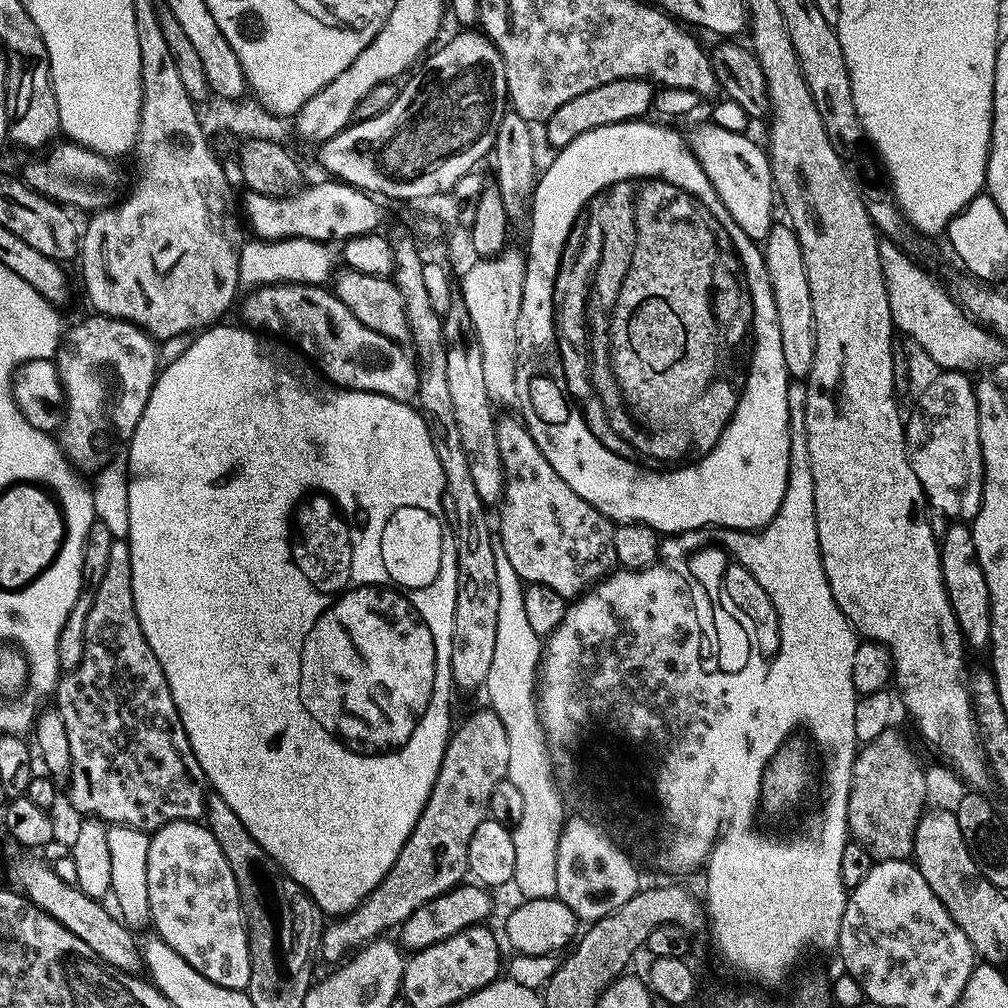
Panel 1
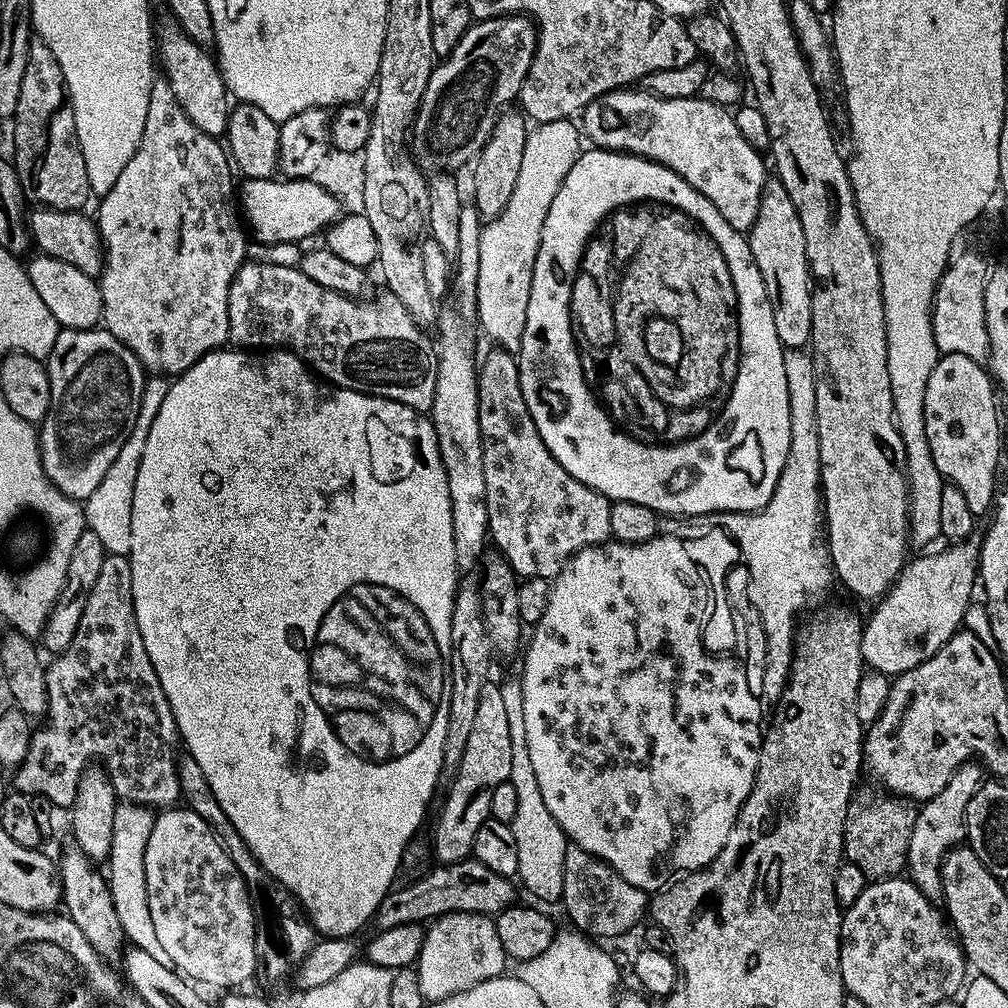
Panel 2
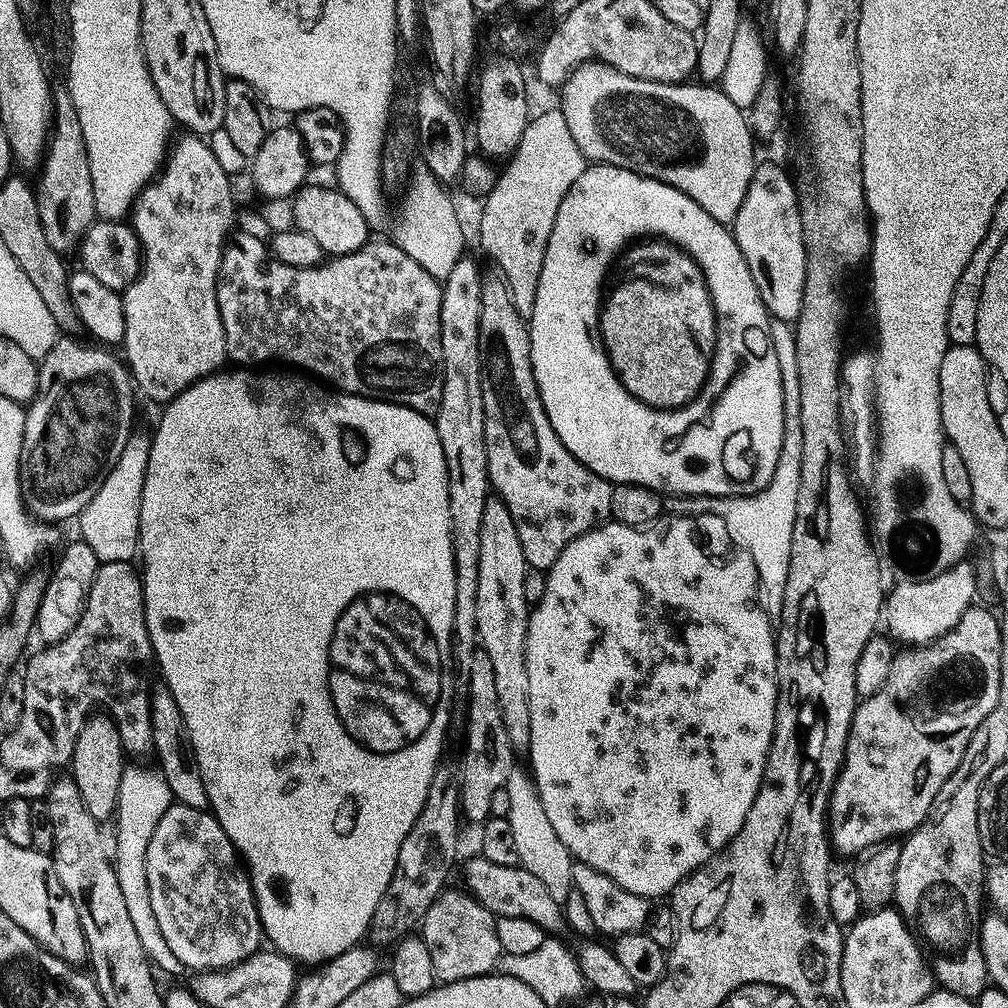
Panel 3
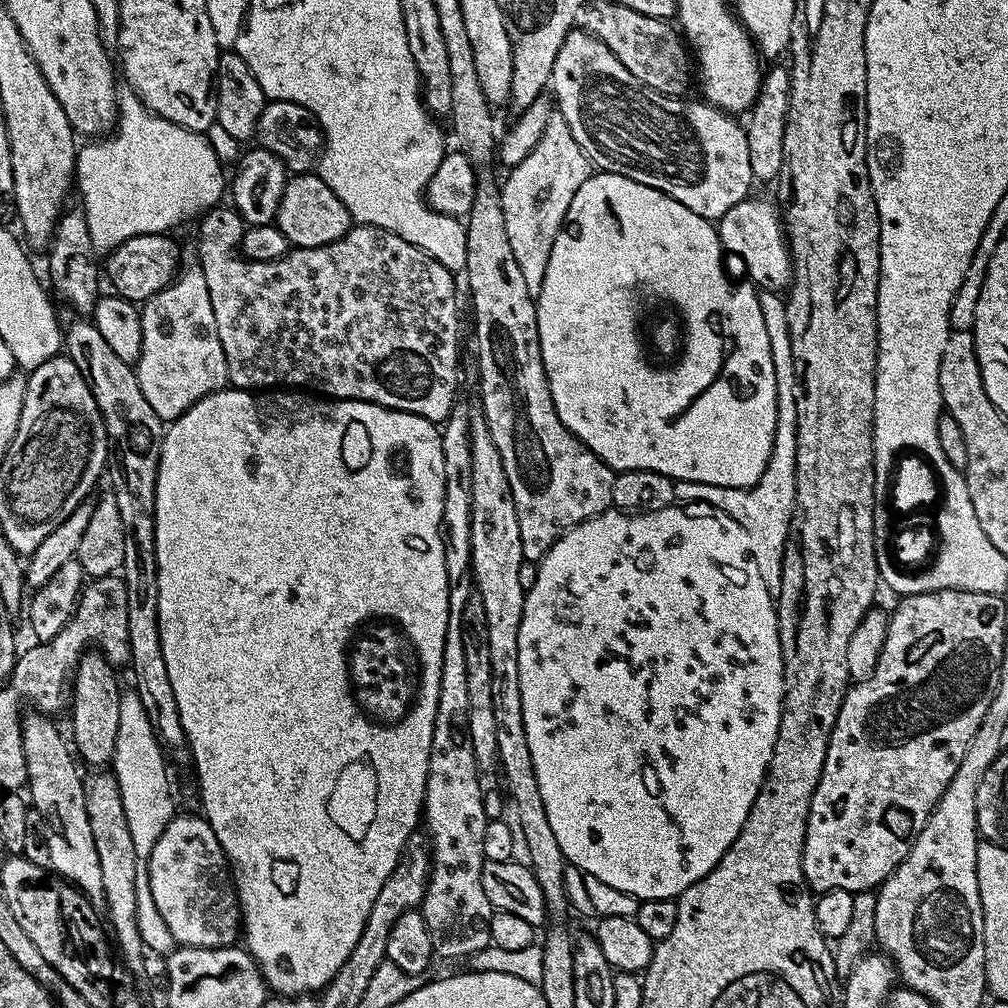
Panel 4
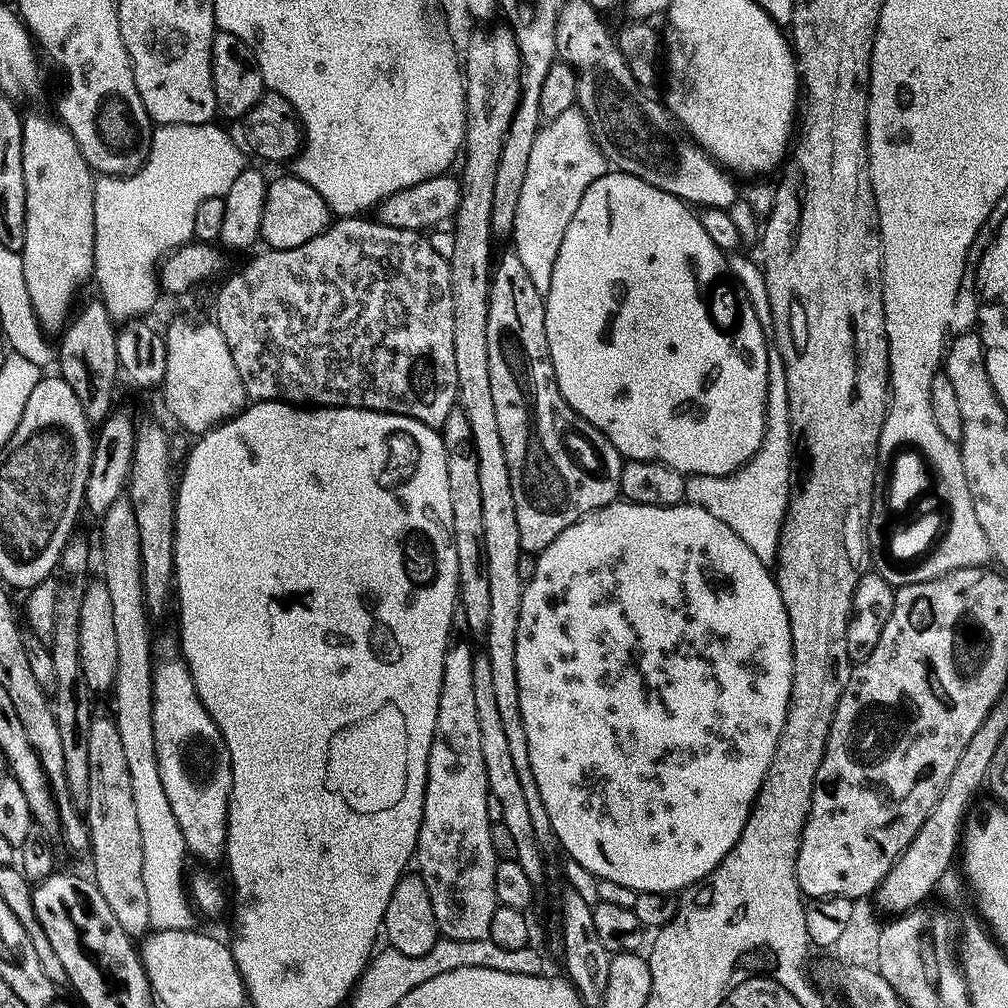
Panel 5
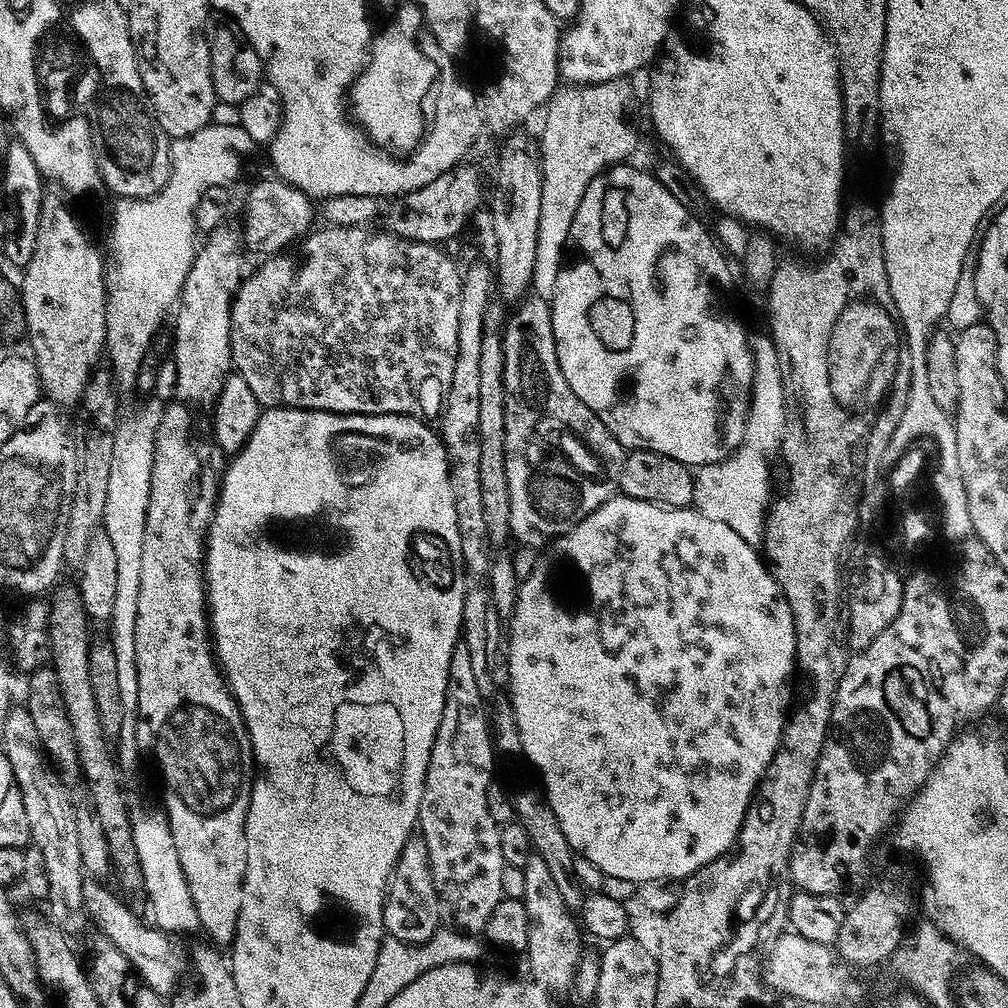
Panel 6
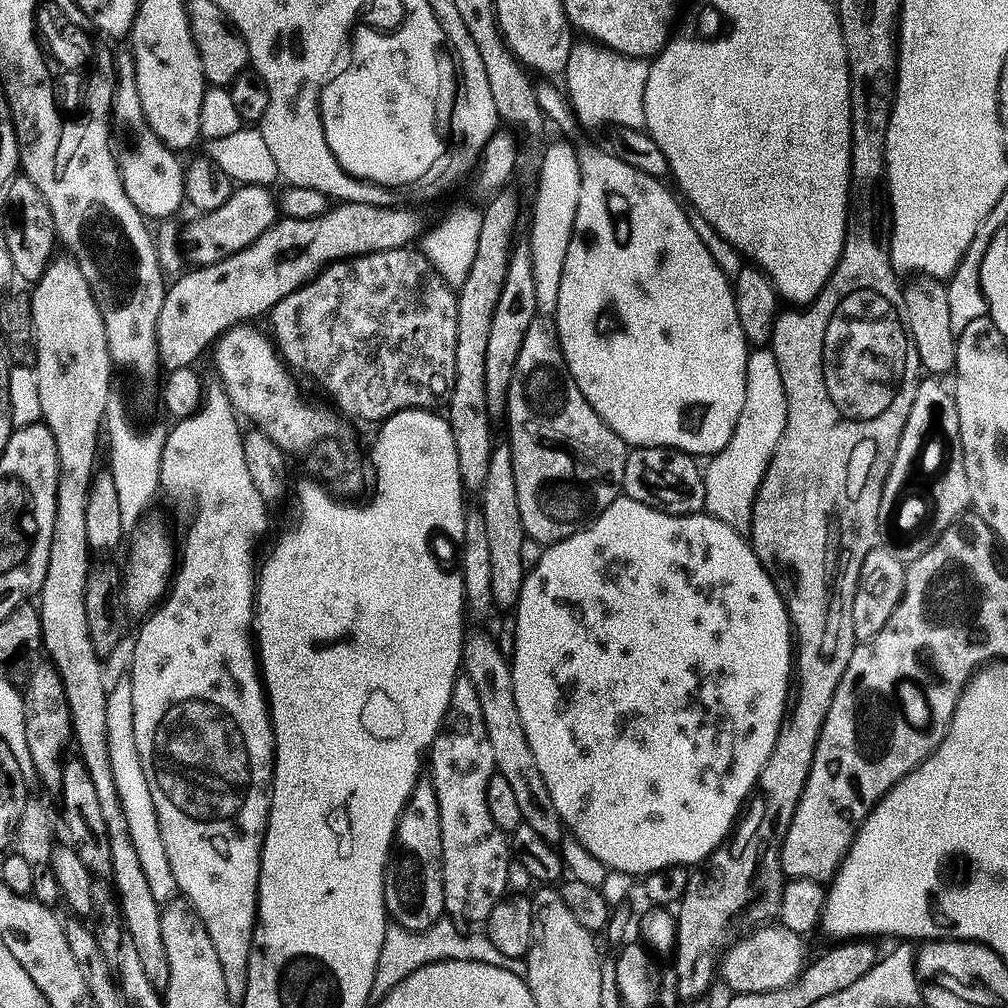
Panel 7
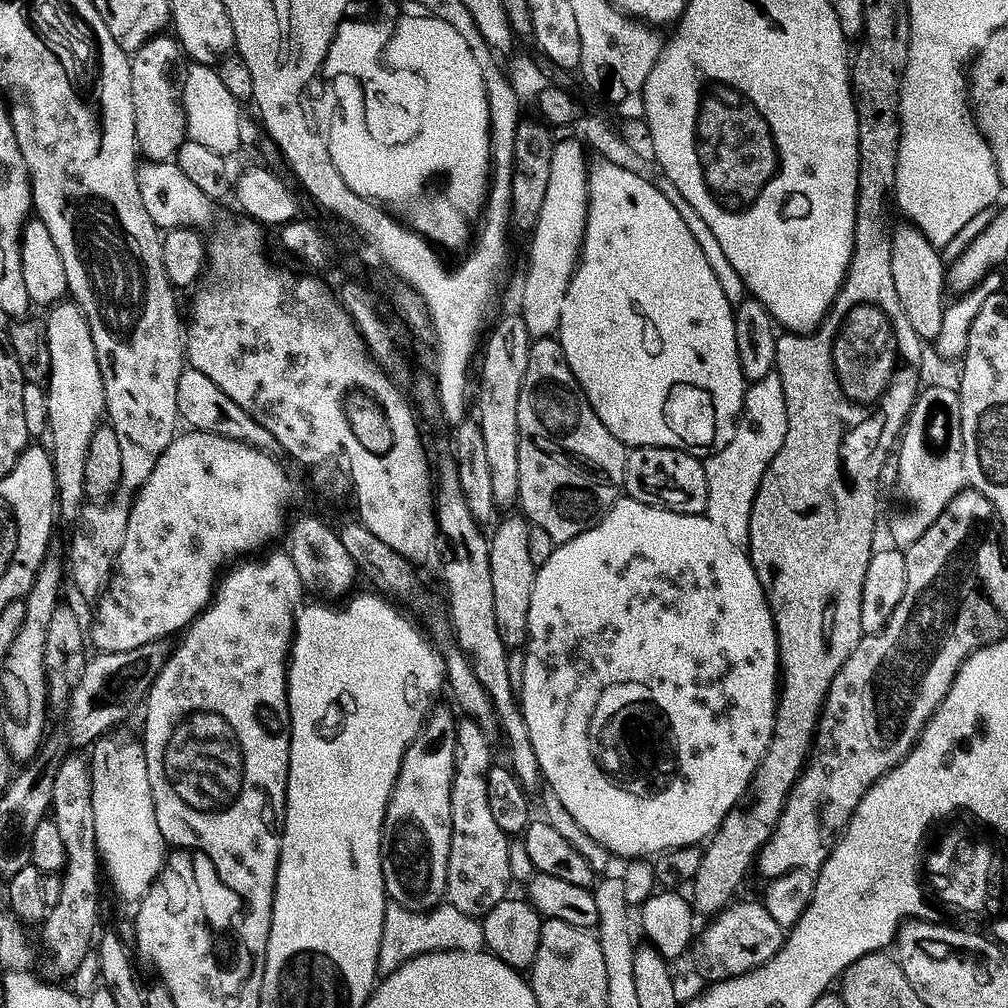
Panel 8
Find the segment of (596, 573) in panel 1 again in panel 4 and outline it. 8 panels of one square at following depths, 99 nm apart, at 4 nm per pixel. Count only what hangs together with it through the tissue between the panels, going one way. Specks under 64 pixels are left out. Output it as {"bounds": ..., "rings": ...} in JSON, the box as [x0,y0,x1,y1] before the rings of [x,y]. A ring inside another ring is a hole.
{"bounds":[466,171,617,564],"rings":[[[481,171],[476,178],[476,197],[472,207],[472,215],[467,217],[466,227],[468,230],[468,286],[472,290],[472,304],[476,307],[476,344],[480,347],[480,396],[484,399],[482,411],[490,426],[490,432],[494,438],[494,444],[502,454],[502,462],[506,466],[506,478],[510,478],[510,490],[514,490],[514,506],[518,506],[518,527],[522,530],[522,554],[529,564],[539,564],[544,555],[560,541],[572,528],[579,524],[593,520],[609,511],[613,507],[614,482],[617,473],[613,472],[606,462],[599,460],[582,441],[579,440],[558,418],[558,410],[554,406],[554,398],[550,394],[550,382],[546,374],[546,366],[542,362],[542,346],[538,334],[538,314],[536,313],[537,301],[530,294],[530,286],[526,286],[526,278],[518,267],[518,260],[514,258],[514,250],[510,250],[510,236],[506,234],[506,220],[502,210],[502,198],[504,197],[501,185],[496,184],[496,176],[492,172]]]}

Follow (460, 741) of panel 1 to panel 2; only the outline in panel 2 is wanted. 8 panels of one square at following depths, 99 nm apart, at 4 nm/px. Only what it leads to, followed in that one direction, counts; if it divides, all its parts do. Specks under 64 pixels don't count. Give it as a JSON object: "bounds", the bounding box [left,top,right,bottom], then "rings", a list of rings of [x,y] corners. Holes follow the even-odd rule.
{"bounds":[434,682,514,866],"rings":[[[490,682],[486,686],[486,690],[482,690],[482,703],[478,705],[478,714],[474,721],[474,731],[470,733],[470,744],[466,746],[466,752],[462,758],[462,766],[458,770],[458,774],[451,781],[452,789],[448,792],[448,801],[444,804],[444,809],[440,812],[440,821],[436,824],[436,848],[434,844],[434,856],[440,859],[439,863],[441,865],[447,866],[449,864],[460,864],[466,859],[469,859],[473,855],[473,848],[476,842],[476,835],[479,834],[479,830],[483,827],[485,821],[489,819],[490,816],[490,801],[497,790],[500,787],[507,785],[512,778],[512,763],[514,762],[514,746],[512,745],[512,735],[510,734],[510,713],[506,711],[506,698],[504,697],[504,689],[496,682]]]}

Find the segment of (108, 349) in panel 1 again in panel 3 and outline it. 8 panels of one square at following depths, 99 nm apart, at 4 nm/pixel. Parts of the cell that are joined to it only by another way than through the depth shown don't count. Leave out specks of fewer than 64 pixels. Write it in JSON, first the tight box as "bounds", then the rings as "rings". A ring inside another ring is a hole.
{"bounds":[20,338,138,522],"rings":[[[61,338],[53,348],[47,349],[48,357],[40,364],[40,381],[38,382],[38,394],[33,398],[26,412],[26,434],[24,435],[24,449],[20,459],[20,485],[24,494],[24,503],[35,519],[41,522],[57,522],[56,520],[75,521],[81,512],[90,506],[94,494],[102,490],[102,482],[118,466],[118,458],[122,458],[122,450],[126,450],[126,442],[130,442],[136,424],[136,396],[138,389],[135,380],[132,379],[132,370],[119,355],[111,356],[111,351],[100,346],[87,348],[79,344],[76,338]]]}

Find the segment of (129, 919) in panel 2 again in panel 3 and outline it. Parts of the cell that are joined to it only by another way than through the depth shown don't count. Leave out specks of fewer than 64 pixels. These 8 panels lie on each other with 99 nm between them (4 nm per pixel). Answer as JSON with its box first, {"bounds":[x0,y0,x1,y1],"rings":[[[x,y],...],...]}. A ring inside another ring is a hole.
{"bounds":[114,767,186,976],"rings":[[[132,767],[125,771],[114,817],[114,863],[118,874],[118,886],[122,886],[122,894],[126,897],[126,910],[130,910],[134,930],[138,930],[138,938],[146,950],[149,961],[168,976],[180,976],[185,975],[186,969],[182,962],[178,962],[178,958],[174,958],[170,945],[166,943],[166,937],[162,930],[158,930],[158,918],[154,915],[154,906],[150,902],[150,882],[146,874],[146,854],[150,854],[150,838],[154,838],[158,822],[166,818],[166,810],[170,810],[173,803],[170,786],[160,771],[143,772],[140,768]]]}

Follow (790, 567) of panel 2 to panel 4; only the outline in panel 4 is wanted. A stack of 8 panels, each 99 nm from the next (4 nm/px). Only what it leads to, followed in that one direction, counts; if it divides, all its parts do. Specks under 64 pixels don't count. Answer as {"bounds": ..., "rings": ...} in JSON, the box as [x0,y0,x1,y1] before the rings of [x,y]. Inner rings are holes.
{"bounds":[676,292,800,582],"rings":[[[760,292],[762,318],[766,318],[766,330],[770,333],[770,354],[774,354],[774,375],[778,377],[778,430],[774,442],[774,454],[766,474],[753,488],[727,488],[706,486],[698,482],[679,482],[676,499],[681,505],[705,504],[705,509],[715,510],[727,519],[738,522],[746,534],[750,534],[752,557],[762,570],[762,578],[776,582],[784,574],[784,555],[788,535],[792,529],[792,516],[796,512],[796,475],[798,474],[798,393],[800,379],[794,366],[794,346],[790,342],[790,322],[785,297],[778,292]]]}

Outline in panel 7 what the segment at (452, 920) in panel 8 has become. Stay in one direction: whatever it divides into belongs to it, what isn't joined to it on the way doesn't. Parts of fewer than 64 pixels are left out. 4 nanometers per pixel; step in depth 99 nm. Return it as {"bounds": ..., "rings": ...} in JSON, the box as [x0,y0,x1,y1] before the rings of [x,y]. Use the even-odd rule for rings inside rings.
{"bounds":[372,918,527,1001],"rings":[[[448,918],[438,921],[435,926],[425,932],[411,932],[399,926],[389,926],[386,930],[386,942],[382,942],[382,954],[378,958],[376,988],[372,991],[373,1001],[385,1000],[399,984],[406,982],[406,978],[410,978],[410,974],[431,964],[447,960],[498,966],[515,976],[527,977],[527,959],[506,958],[506,954],[500,953],[498,946],[494,946],[494,942],[490,942],[487,935],[464,936],[463,931],[465,932],[465,929],[459,923]]]}

